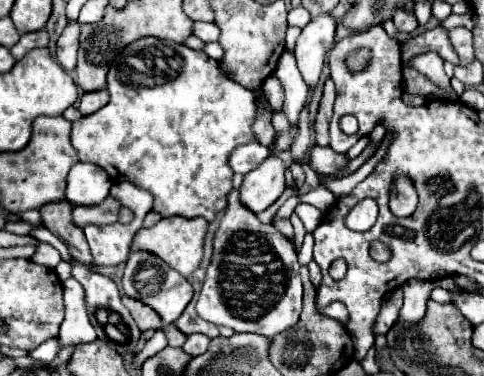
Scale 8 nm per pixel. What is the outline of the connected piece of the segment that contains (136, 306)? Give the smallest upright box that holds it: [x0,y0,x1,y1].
[122,295,162,331]

